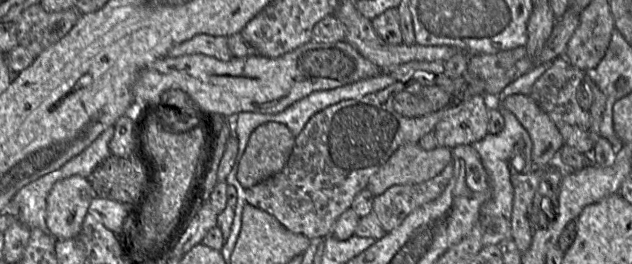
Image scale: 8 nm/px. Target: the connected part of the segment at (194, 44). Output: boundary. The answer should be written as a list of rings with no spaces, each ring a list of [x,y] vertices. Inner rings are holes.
[[[198,34],[172,47],[167,52],[166,57],[173,58],[182,55],[204,54],[221,61],[229,61],[233,56],[228,47],[228,37]]]

